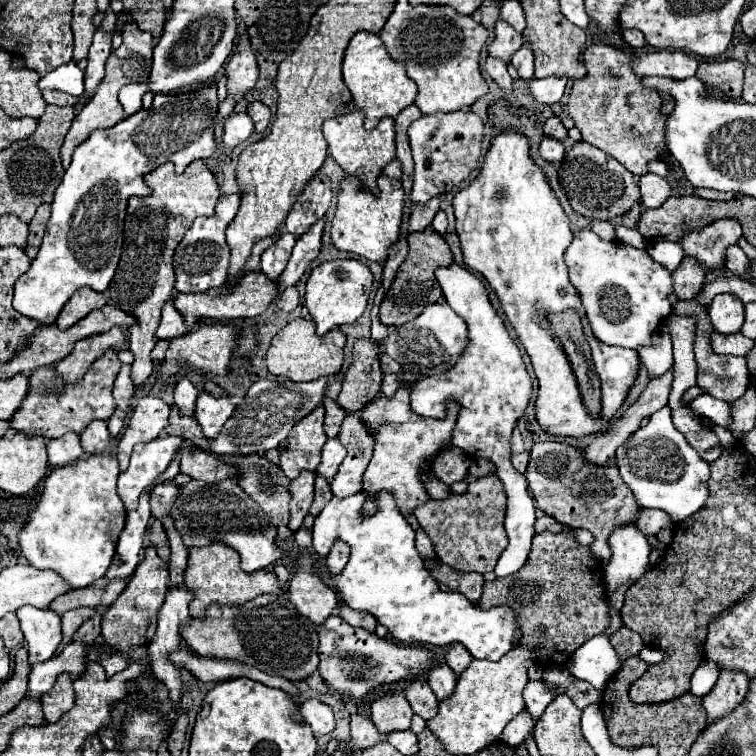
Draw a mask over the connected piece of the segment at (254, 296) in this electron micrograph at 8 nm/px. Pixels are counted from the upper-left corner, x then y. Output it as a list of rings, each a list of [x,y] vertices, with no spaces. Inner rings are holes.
[[[246,272],[236,288],[232,290],[210,290],[206,294],[176,294],[174,304],[180,310],[180,314],[186,318],[188,324],[194,324],[200,318],[212,318],[212,320],[234,320],[234,318],[250,318],[264,312],[270,302],[278,296],[278,282],[270,280],[264,272]]]

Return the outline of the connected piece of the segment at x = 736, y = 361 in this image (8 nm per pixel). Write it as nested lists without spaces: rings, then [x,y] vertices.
[[[696,298],[694,300],[678,300],[672,306],[672,314],[694,316],[696,318],[696,338],[694,338],[694,356],[696,356],[696,364],[698,364],[696,386],[704,394],[710,394],[710,396],[714,396],[718,400],[734,402],[734,400],[742,398],[746,388],[748,388],[748,384],[750,384],[750,372],[748,372],[748,366],[746,366],[746,358],[708,352],[710,350],[710,318],[708,318],[706,308]]]

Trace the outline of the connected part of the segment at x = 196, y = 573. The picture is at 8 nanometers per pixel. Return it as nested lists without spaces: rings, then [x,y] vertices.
[[[210,544],[206,548],[190,548],[188,556],[188,568],[184,572],[184,584],[192,594],[190,602],[190,616],[204,618],[206,608],[210,604],[220,606],[244,606],[246,602],[254,600],[262,594],[282,594],[282,588],[278,586],[278,578],[274,572],[268,570],[256,570],[256,572],[242,572],[238,552],[232,552],[232,548],[226,548],[226,544]]]

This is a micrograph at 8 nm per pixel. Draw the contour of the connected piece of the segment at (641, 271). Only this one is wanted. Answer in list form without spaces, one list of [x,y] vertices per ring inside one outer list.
[[[582,230],[574,236],[564,260],[570,270],[570,282],[580,294],[594,336],[610,346],[650,346],[652,332],[670,314],[670,272],[654,262],[646,250],[638,250],[622,242],[604,242],[592,230]]]

